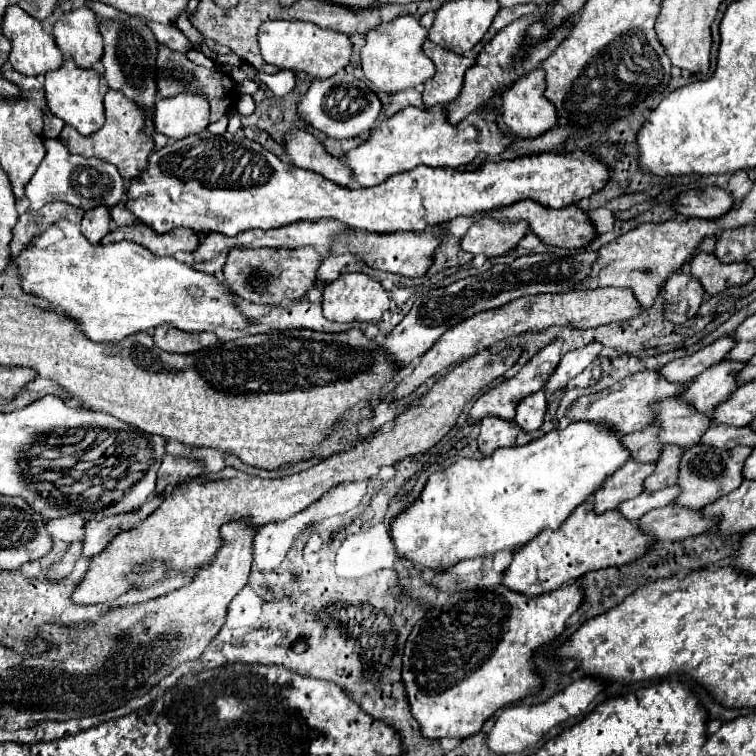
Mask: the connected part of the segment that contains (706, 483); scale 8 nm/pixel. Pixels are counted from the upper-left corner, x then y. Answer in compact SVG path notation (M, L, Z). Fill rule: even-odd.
M699 443L699 445L687 449L681 457L681 463L679 463L677 485L679 485L681 493L673 503L687 507L691 511L699 511L705 505L715 503L723 495L731 493L743 481L741 469L743 469L743 461L749 457L749 453L751 453L751 447L743 447L743 445L733 447L733 449L711 449L711 445Z

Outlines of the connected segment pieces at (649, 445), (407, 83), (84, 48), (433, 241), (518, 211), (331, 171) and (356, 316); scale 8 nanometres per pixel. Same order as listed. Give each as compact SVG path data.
M649 425L637 433L621 437L621 445L631 453L631 459L637 463L651 463L659 457L659 441L655 441L655 427Z
M399 15L389 23L381 23L367 33L367 43L361 49L361 67L365 77L385 93L397 93L417 87L435 75L435 63L423 53L429 29L413 15Z
M89 7L59 15L53 37L61 53L73 57L85 69L103 57L103 35L99 35L97 15Z
M439 227L425 229L421 233L391 233L391 235L377 235L377 233L343 233L341 237L335 239L335 245L331 249L331 255L341 255L341 253L355 253L359 255L369 267L381 269L381 271L391 271L407 277L421 277L425 275L427 267L431 265L433 251L439 245L437 237Z
M527 199L527 201L519 201L507 209L499 209L499 211L491 211L489 213L491 217L499 219L499 221L519 221L519 219L525 219L529 225L531 225L531 231L545 243L545 245L553 245L553 247L563 247L563 249L581 249L583 245L589 245L595 237L597 237L597 231L595 231L595 225L591 221L591 217L587 215L587 211L583 211L579 205L567 205L567 207L561 207L561 209L551 209L551 207L545 207L533 199Z
M301 129L289 131L285 135L285 149L297 167L319 173L341 187L351 185L353 181L351 169L345 163L341 163L341 159L329 155L325 145L311 133L301 131Z
M343 273L333 283L327 283L323 289L323 315L335 323L365 323L379 321L381 315L389 309L389 293L381 287L379 281L371 279L365 273Z

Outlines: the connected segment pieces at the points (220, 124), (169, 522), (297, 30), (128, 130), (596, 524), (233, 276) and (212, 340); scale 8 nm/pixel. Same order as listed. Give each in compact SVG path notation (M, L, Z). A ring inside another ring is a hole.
M236 106L233 107L233 109L231 109L227 115L225 115L225 117L222 117L220 120L211 123L207 127L207 130L213 135L223 135L223 133L227 131L230 116L236 114L237 112Z
M505 347L499 353L489 349L467 357L451 373L439 379L425 399L403 411L393 421L385 423L373 437L357 443L351 451L331 455L319 465L281 479L261 479L243 471L225 469L225 475L207 475L187 479L165 495L163 503L137 527L121 531L113 541L91 559L89 571L77 583L71 601L77 605L101 605L119 599L133 589L127 581L129 573L135 573L135 565L149 561L163 561L169 571L191 571L211 563L215 551L221 547L219 527L231 519L253 519L253 525L265 525L271 521L285 521L291 515L307 509L331 487L345 481L365 481L375 477L383 465L393 465L405 457L419 455L435 447L457 423L465 405L475 399L491 381L511 369L521 357L523 347Z
M265 21L259 27L259 45L265 63L277 65L279 69L305 71L319 79L343 71L353 53L353 43L345 33L323 29L309 21Z
M109 89L105 93L105 125L89 135L89 137L83 137L75 131L75 127L71 125L65 125L59 139L61 143L69 149L69 153L79 153L83 157L101 157L101 159L107 159L111 161L113 165L117 165L119 173L125 177L125 179L133 179L137 177L145 167L147 167L147 157L149 157L149 151L153 149L153 139L145 133L145 109L139 107L139 103L127 99L121 91L113 91Z
M587 499L561 523L557 531L543 531L539 537L515 551L511 565L505 569L501 585L525 597L537 597L551 593L589 571L635 561L647 551L649 543L651 541L647 541L647 537L643 537L643 533L639 533L639 529L635 529L635 525L617 511L595 515L593 501Z
M235 247L227 255L223 273L225 273L229 287L239 297L243 297L251 303L277 305L281 301L295 301L295 299L303 297L315 285L315 277L317 277L317 269L319 269L321 261L323 261L323 255L315 247L299 247L299 249Z
M169 325L155 327L153 337L155 337L155 345L159 345L159 349L173 351L173 353L193 353L193 351L199 351L203 347L217 343L215 333L209 333L209 331L205 331L205 333L183 333L175 327L169 327Z

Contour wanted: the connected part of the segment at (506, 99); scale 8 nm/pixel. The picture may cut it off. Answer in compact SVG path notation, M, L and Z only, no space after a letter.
M533 69L527 75L523 75L519 81L515 81L511 87L507 87L501 97L501 109L503 109L503 121L507 127L519 135L519 137L539 137L553 125L557 125L557 111L551 101L545 97L547 81L545 81L545 71L543 69Z

